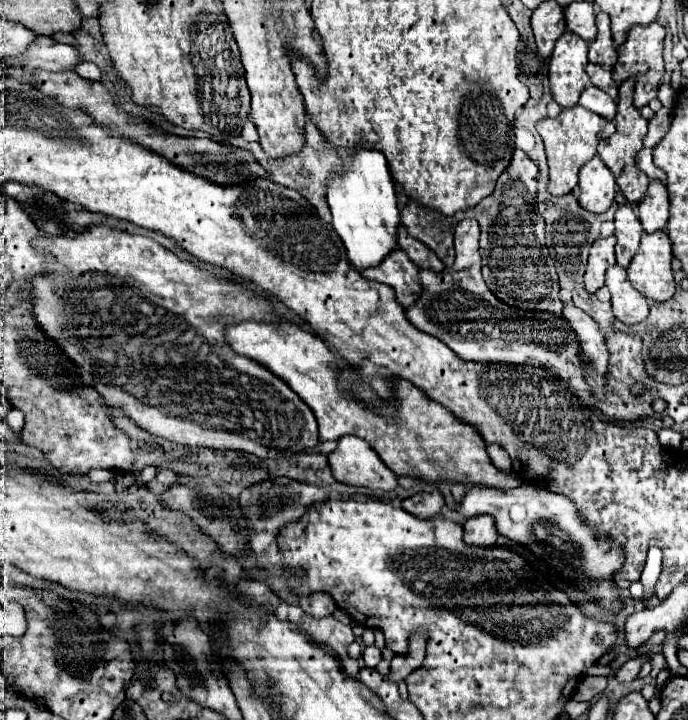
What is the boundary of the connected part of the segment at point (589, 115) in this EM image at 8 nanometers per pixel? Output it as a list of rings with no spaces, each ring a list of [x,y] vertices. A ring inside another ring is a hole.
[[[569,107],[563,109],[555,119],[545,117],[537,123],[537,133],[541,135],[545,143],[547,163],[549,163],[549,193],[551,195],[567,195],[577,185],[577,173],[583,163],[587,163],[597,149],[599,139],[613,135],[615,123],[603,119],[601,115],[595,115],[593,111],[587,111],[585,107]]]

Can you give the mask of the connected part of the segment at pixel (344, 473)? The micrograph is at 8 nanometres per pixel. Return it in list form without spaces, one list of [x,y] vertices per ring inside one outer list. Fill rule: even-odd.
[[[341,437],[337,441],[337,449],[333,453],[327,455],[329,457],[329,467],[333,471],[333,477],[337,481],[343,481],[347,485],[363,485],[363,487],[371,487],[371,489],[381,489],[381,491],[389,491],[397,487],[397,477],[391,469],[385,467],[385,463],[379,459],[379,455],[373,453],[371,445],[365,439],[359,437]]]

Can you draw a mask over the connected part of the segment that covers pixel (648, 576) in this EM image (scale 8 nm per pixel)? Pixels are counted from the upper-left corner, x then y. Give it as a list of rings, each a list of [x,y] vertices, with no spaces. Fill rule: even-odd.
[[[649,547],[649,555],[647,555],[647,565],[643,569],[643,575],[641,575],[641,581],[645,585],[645,601],[653,595],[653,585],[657,583],[659,579],[659,573],[661,573],[661,549],[659,547]]]

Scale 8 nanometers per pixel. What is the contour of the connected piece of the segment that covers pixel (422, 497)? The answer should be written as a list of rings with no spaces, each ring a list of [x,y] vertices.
[[[431,489],[431,493],[425,493],[425,491],[415,493],[403,501],[403,509],[421,519],[439,515],[443,505],[445,505],[445,501],[437,489]]]

